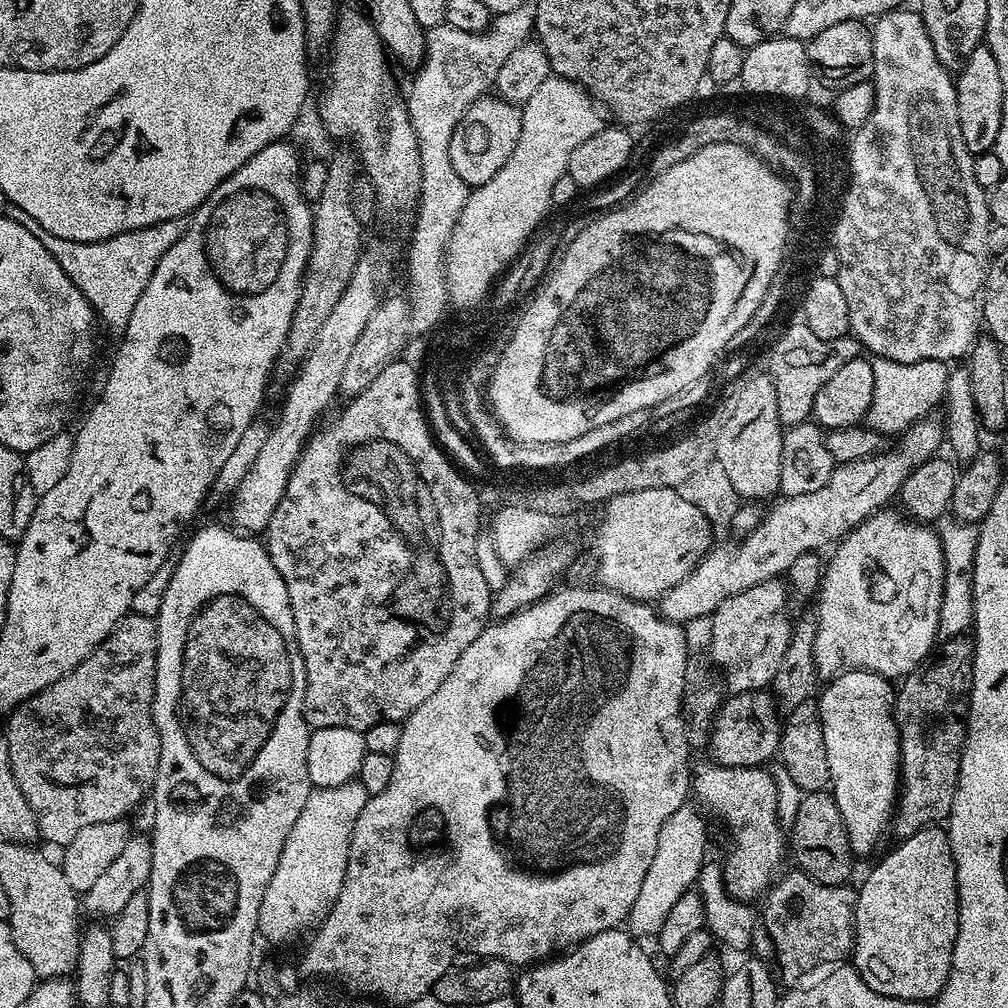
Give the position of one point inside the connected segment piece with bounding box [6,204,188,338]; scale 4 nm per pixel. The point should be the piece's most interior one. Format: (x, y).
(111, 273)

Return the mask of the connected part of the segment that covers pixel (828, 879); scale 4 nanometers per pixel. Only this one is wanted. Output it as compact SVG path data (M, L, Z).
M829 791L807 792L804 795L796 818L790 827L790 852L796 855L799 871L814 878L819 884L843 884L852 872L854 853L841 812Z

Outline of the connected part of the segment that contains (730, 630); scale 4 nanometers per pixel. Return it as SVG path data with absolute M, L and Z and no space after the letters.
M780 578L750 586L750 590L734 594L734 598L726 598L726 602L712 612L708 652L732 692L759 692L771 685L782 654L792 640L794 620L788 617L788 612L789 593Z

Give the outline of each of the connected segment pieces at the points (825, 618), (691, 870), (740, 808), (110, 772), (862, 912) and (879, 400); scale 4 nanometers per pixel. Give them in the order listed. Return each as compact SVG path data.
M892 510L875 512L873 516L869 516L868 519L862 521L854 531L848 533L843 540L835 545L834 551L836 553L829 560L827 558L823 565L823 576L820 578L818 595L814 600L814 605L816 604L816 614L814 613L816 633L813 642L813 658L820 678L835 678L841 672L849 670L877 672L878 675L885 678L893 678L892 676L903 678L909 676L911 672L917 671L923 665L937 643L940 629L942 586L944 585L944 559L940 549L940 539L936 536L935 527L924 522L917 522L911 518L905 518L899 511L896 511L897 513L888 511Z
M687 803L674 810L658 834L658 850L654 850L654 862L650 862L646 878L642 878L642 890L638 890L638 898L634 898L634 906L626 921L627 927L637 937L655 937L662 922L666 922L666 914L670 914L674 902L678 902L678 898L682 898L682 894L686 894L697 883L699 871L706 861L704 843L708 840L708 828L700 817L701 809L692 807L691 803Z
M711 762L697 763L692 773L691 791L705 809L708 807L724 823L732 839L728 857L722 860L722 879L728 893L736 901L752 902L755 896L763 897L781 871L780 859L784 852L786 856L786 832L781 824L776 780L771 771L764 766L727 768Z
M133 614L123 616L116 629L86 659L78 662L78 666L74 666L70 674L58 678L58 682L46 686L29 700L21 702L7 717L8 729L2 732L2 736L8 742L10 766L14 770L14 778L18 778L18 786L22 789L22 794L26 794L26 802L30 802L30 810L34 810L34 818L38 818L38 830L45 841L48 839L52 844L65 846L80 830L85 829L86 826L94 826L94 822L123 820L129 815L127 812L134 811L151 793L152 785L156 782L158 758L160 757L160 739L152 717L152 699L156 693L157 646L155 619Z
M933 826L918 830L912 837L901 839L893 852L888 852L872 869L868 872L868 877L864 880L864 885L859 885L856 893L856 939L852 941L852 951L850 953L850 963L856 972L874 990L883 996L898 998L899 1000L923 1000L931 1002L942 990L946 978L950 974L952 965L952 955L954 954L954 942L958 938L958 886L956 885L956 867L954 858L950 850L948 833L943 827Z
M881 356L872 360L874 370L874 398L871 399L870 410L864 422L867 427L883 434L895 437L903 434L913 424L923 421L924 416L935 404L944 399L946 378L949 365L943 360L927 360L926 362L890 362Z

